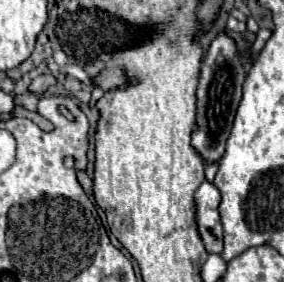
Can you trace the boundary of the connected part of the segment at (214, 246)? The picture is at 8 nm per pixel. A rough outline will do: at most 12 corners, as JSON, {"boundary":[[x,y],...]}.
{"boundary":[[204,181],[194,195],[196,225],[208,253],[224,249],[220,191]]}

